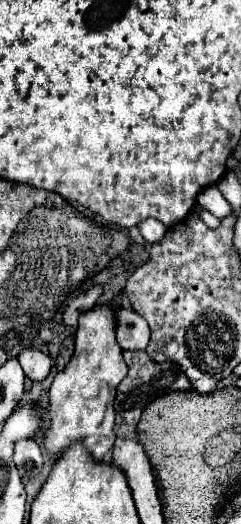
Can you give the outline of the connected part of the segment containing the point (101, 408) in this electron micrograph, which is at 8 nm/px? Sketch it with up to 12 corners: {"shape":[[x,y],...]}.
{"shape":[[112,310],[80,316],[74,356],[48,390],[44,450],[114,446],[128,372]]}

